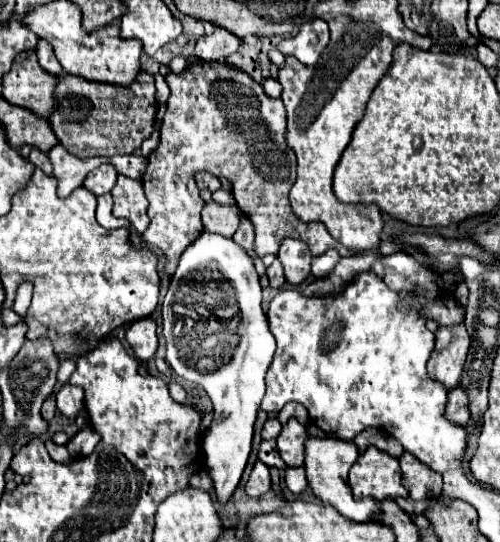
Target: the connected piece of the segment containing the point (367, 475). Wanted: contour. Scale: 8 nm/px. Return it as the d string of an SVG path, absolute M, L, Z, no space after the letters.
M367 447L367 451L355 461L349 473L349 485L355 499L409 497L409 491L401 483L399 461L375 447Z

